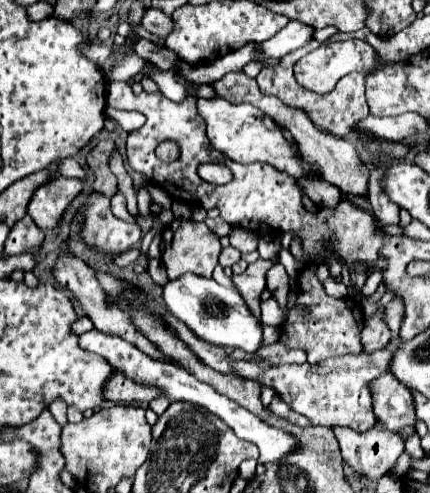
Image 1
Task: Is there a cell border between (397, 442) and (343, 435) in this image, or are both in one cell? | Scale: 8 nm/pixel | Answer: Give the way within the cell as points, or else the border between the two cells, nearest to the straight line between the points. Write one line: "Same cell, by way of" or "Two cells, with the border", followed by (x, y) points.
Same cell, by way of (373, 437), (346, 437)

